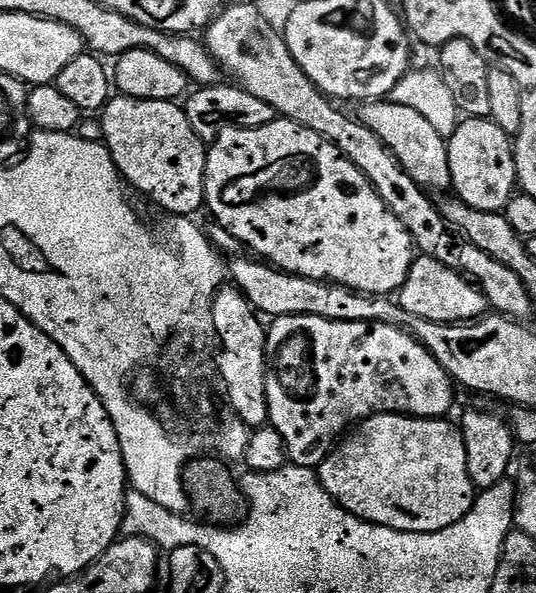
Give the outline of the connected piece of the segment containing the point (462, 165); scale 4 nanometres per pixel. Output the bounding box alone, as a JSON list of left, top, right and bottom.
[448,118,520,213]

